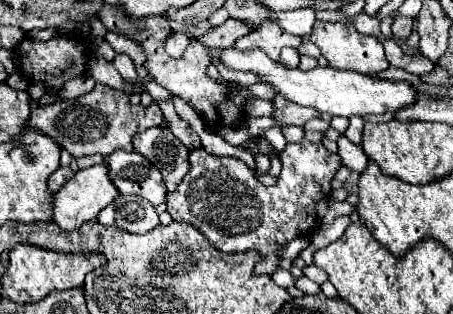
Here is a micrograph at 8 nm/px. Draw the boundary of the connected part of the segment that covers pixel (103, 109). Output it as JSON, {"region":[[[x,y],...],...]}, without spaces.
{"region":[[[96,84],[92,92],[76,98],[76,100],[58,100],[48,106],[38,106],[32,110],[28,120],[28,128],[46,132],[54,136],[64,150],[68,150],[74,158],[88,156],[88,154],[102,154],[108,156],[110,152],[122,148],[126,152],[132,150],[132,136],[144,132],[152,126],[160,126],[164,120],[158,104],[150,104],[144,108],[142,104],[134,106],[128,100],[126,92]]]}

